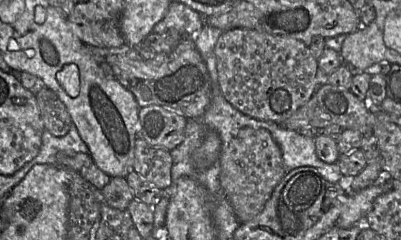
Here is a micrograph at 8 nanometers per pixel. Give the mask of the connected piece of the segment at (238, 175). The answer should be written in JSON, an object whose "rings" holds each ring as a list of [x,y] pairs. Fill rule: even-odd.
{"rings":[[[240,128],[227,149],[221,149],[220,184],[240,222],[254,219],[263,210],[285,173],[281,149],[266,129]]]}

